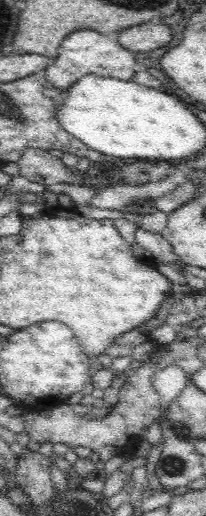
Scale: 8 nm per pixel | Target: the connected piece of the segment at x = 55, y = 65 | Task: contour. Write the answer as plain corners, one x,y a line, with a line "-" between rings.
80,29
68,33
64,37
58,47
58,55
43,68
43,73
54,87
65,93
76,79
86,73
123,79
124,81
132,80
132,76
136,73
134,67
136,67
136,55
118,42
115,36
109,36
92,29

